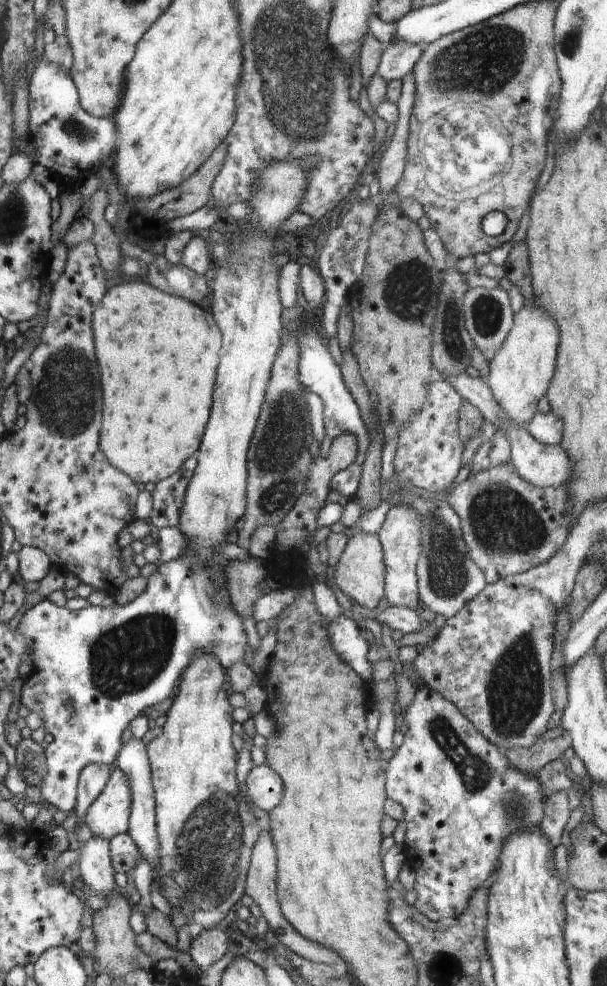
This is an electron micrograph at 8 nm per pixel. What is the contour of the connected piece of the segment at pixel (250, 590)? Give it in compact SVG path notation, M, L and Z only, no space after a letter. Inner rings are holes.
M251 558L229 561L224 568L231 607L240 620L254 618L254 604L264 596L260 584L267 576L265 567L265 562Z

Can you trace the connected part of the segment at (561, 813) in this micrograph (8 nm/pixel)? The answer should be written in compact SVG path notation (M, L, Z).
M556 792L556 794L552 793L547 797L539 831L542 836L546 836L546 840L552 846L556 847L561 844L562 834L564 834L570 813L567 794Z

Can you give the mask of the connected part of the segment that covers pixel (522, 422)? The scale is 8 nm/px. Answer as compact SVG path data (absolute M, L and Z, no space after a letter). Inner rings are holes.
M524 304L522 310L518 314L514 314L512 328L508 331L503 345L490 360L490 374L485 378L486 386L492 390L492 396L496 398L496 402L500 404L500 408L504 410L508 420L512 420L516 426L524 426L524 428L528 426L532 417L539 412L539 399L549 389L558 356L558 336L560 336L558 326L556 326L556 322L552 322L550 316L546 316L536 304L534 308L526 308L526 306L528 304Z

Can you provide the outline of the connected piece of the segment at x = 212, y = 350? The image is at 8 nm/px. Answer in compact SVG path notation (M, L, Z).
M141 280L120 282L110 288L110 294L106 294L106 302L102 302L102 306L98 306L98 314L93 314L93 336L94 342L98 342L98 366L102 366L102 390L106 390L106 418L101 418L102 451L114 467L129 475L134 482L156 484L172 476L176 470L180 470L182 464L199 449L212 408L219 350L222 348L220 329L216 326L212 313L207 313L184 298L164 294L163 291L160 292L160 289L156 290L148 282L145 283Z

